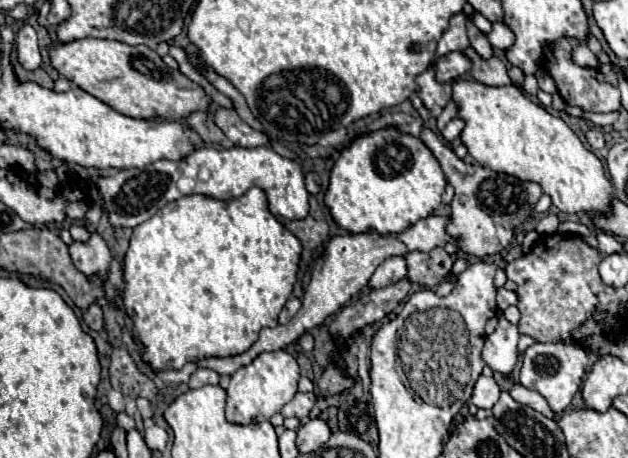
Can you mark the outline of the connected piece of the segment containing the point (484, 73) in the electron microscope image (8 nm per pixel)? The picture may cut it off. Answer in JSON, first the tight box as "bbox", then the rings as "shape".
{"bbox":[465,48,511,88],"shape":[[[473,48],[465,50],[465,54],[471,58],[471,64],[473,64],[471,72],[477,82],[483,82],[487,86],[497,86],[497,88],[511,84],[507,68],[499,58],[493,56],[491,60],[481,60],[481,56]]]}

